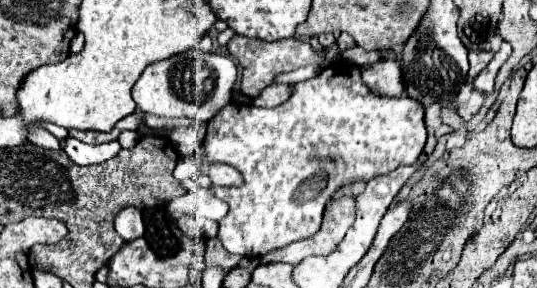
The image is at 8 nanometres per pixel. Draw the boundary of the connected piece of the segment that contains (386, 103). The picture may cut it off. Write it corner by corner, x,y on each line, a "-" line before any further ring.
336,62
336,66
338,70
326,68
318,76
294,84
294,94
276,108
228,104
208,122
206,158
210,162
234,166
244,178
244,184
238,188
210,188
216,198
230,206
228,214
218,222
218,240
230,254
258,258
316,234
326,202
340,186
390,174
398,166
414,164
422,154
426,144
422,104
404,96
378,96
362,84
360,68
356,64

